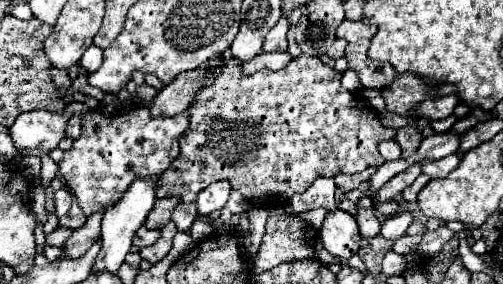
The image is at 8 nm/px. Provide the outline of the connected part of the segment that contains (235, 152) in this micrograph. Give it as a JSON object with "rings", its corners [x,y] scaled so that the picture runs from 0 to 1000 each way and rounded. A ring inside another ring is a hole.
{"rings":[[[594,197],[594,204],[583,204],[563,246],[515,246],[499,268],[487,268],[479,254],[479,211],[471,204],[455,204],[439,246],[439,261],[427,275],[427,289],[412,310],[404,310],[392,338],[388,338],[388,359],[380,366],[376,380],[376,401],[380,401],[380,437],[376,437],[376,458],[368,465],[368,479],[360,479],[360,542],[356,556],[340,577],[340,592],[328,606],[328,620],[320,620],[308,648],[308,669],[312,669],[312,697],[328,697],[328,690],[356,690],[364,711],[388,711],[392,704],[392,683],[412,662],[412,648],[423,648],[423,641],[435,641],[435,634],[459,634],[459,655],[463,669],[479,676],[499,718],[531,718],[531,732],[547,732],[547,725],[567,725],[571,704],[583,690],[583,683],[594,683],[594,676],[606,676],[626,627],[634,620],[670,620],[678,606],[686,613],[710,613],[710,606],[722,606],[726,592],[734,585],[757,585],[765,563],[761,549],[753,542],[750,514],[765,493],[781,493],[785,486],[785,458],[781,451],[765,451],[757,430],[753,430],[753,408],[746,387],[730,387],[722,373],[722,359],[714,359],[710,338],[702,338],[698,324],[690,324],[682,303],[678,303],[678,261],[666,254],[658,232],[642,232],[642,218],[634,204],[618,204],[618,197]]]}

